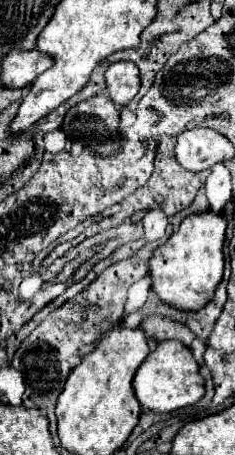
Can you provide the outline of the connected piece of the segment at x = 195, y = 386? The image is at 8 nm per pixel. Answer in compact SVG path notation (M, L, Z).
M178 341L158 343L156 349L138 367L132 385L140 405L156 413L170 413L182 409L194 405L204 397L204 377L200 375L200 365L192 357L192 351L186 345L178 345Z

